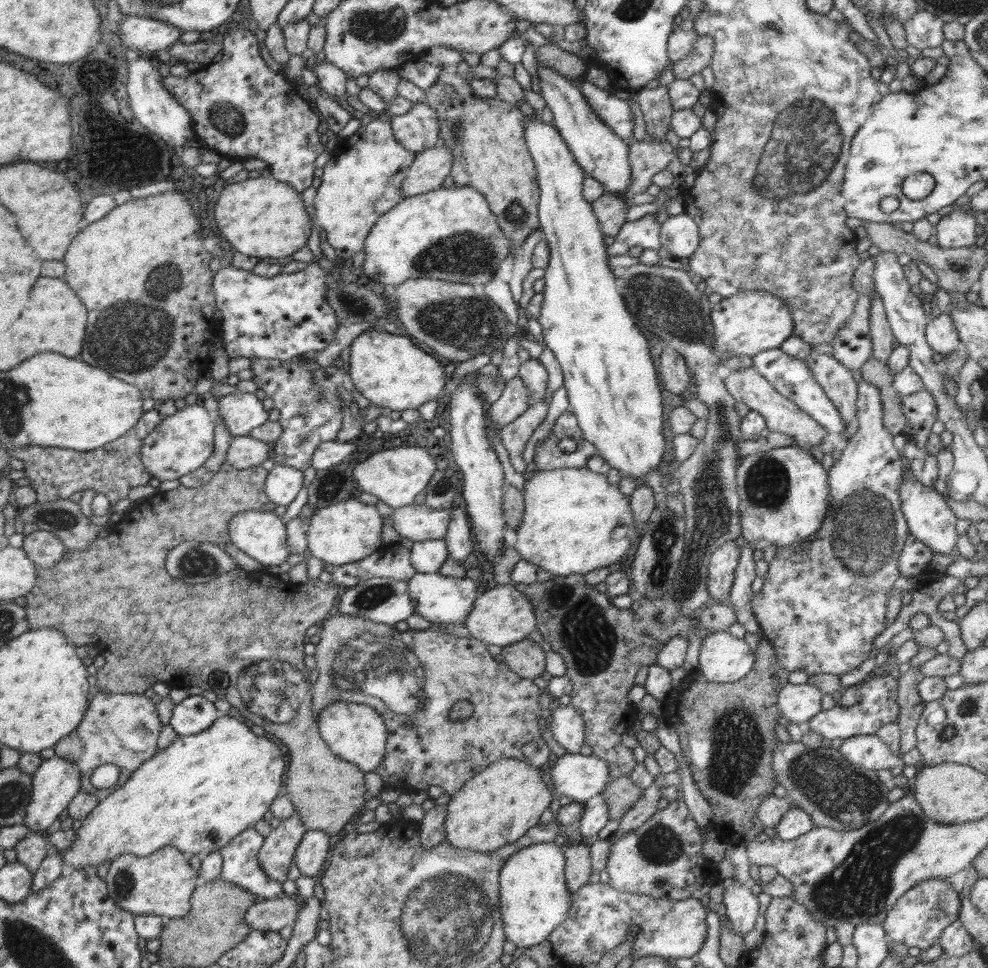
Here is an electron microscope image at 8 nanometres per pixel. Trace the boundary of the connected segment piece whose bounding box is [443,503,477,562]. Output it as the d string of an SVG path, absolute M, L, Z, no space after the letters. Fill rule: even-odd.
M462 503L452 506L450 509L451 519L443 539L450 556L462 562L468 554L477 549L475 543L472 542L471 526Z

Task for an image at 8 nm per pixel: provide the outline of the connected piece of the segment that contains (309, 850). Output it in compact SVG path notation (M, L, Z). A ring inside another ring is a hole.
M307 830L295 850L293 863L299 868L302 876L316 878L328 860L330 850L328 833L320 830Z

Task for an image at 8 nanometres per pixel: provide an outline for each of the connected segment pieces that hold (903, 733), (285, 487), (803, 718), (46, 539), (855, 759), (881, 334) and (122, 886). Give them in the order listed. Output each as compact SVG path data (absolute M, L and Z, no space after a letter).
M920 666L912 668L899 678L898 707L900 709L897 724L900 727L900 753L902 756L914 749L917 745L915 728L923 711L918 686L924 675Z
M275 464L264 483L266 496L277 506L288 506L298 496L304 484L302 470Z
M786 684L778 694L777 706L789 722L804 725L821 710L823 693L810 684Z
M40 529L24 537L23 549L38 569L52 568L67 551L54 533Z
M865 734L850 736L843 739L838 748L848 763L860 766L866 770L879 771L900 767L900 760L894 756L894 752L888 748L885 742L878 738L877 734Z
M876 295L870 307L870 336L873 346L873 357L887 362L890 353L893 351L894 335L887 321L881 298Z
M165 846L148 856L136 856L135 854L121 854L110 862L105 881L110 899L120 908L132 914L155 914L165 919L180 918L186 916L191 909L190 898L197 887L198 871L190 866L189 855L180 852L175 846Z

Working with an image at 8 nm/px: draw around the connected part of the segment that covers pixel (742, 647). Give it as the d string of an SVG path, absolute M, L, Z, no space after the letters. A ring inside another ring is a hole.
M721 631L706 636L700 648L699 671L716 683L737 682L752 670L755 652L742 639L728 631Z

